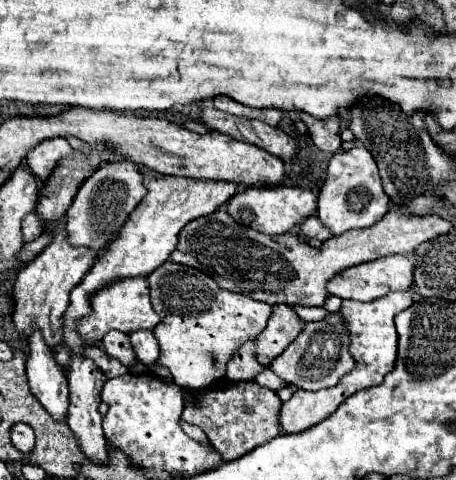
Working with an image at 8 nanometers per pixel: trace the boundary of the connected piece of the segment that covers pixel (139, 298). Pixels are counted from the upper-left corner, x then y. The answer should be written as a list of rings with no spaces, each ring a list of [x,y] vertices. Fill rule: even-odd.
[[[126,278],[126,280],[118,280],[106,286],[106,290],[100,290],[92,296],[92,314],[78,322],[78,330],[82,338],[90,342],[100,342],[104,334],[110,330],[132,334],[136,330],[154,330],[158,322],[160,318],[152,310],[150,296],[148,296],[148,280],[146,278]]]

